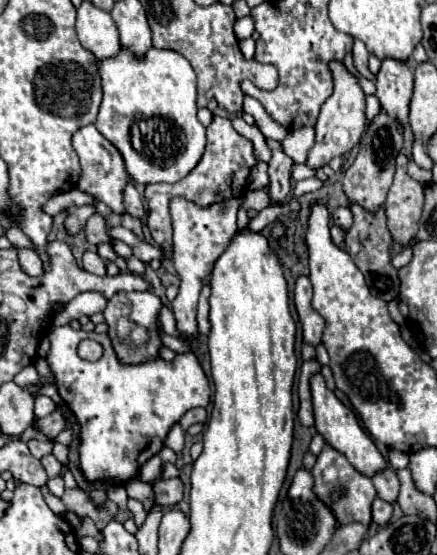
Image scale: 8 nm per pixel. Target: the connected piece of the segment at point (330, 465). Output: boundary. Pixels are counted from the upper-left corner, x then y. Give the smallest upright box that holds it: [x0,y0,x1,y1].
[312,445,376,527]

